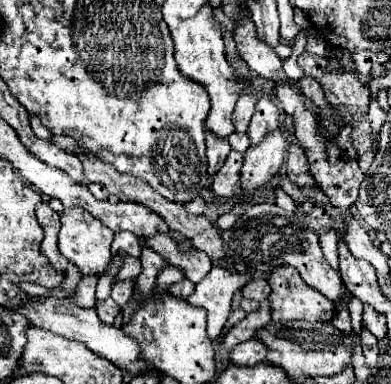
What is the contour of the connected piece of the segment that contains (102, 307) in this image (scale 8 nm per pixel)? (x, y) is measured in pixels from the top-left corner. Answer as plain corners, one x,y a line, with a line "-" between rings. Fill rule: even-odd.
108,298
108,300
104,300
104,302
98,302
96,310
98,310
98,316
100,316
102,322
106,322
106,324
114,324
114,318
118,316
120,306
118,306
112,298

